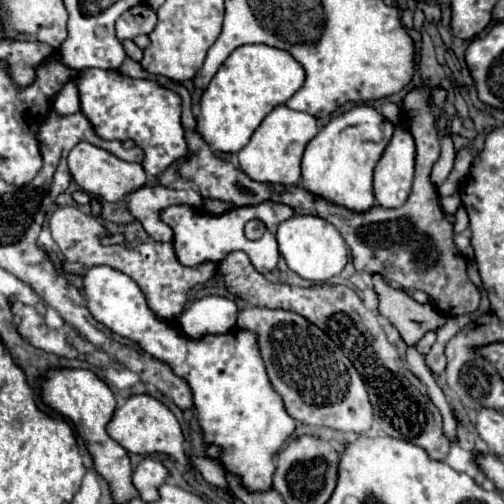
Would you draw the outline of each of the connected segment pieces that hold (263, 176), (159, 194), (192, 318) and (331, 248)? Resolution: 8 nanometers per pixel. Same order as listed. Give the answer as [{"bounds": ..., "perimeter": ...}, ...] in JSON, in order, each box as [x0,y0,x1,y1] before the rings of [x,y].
[{"bounds":[239,105,319,185],"perimeter":[[[287,105],[275,107],[255,129],[251,141],[239,151],[239,165],[253,181],[271,181],[281,185],[295,185],[301,179],[301,157],[305,145],[319,133],[317,119],[309,113],[293,111]]]},{"bounds":[127,185,203,243],"perimeter":[[[143,185],[135,189],[135,193],[127,195],[127,209],[129,213],[143,225],[143,229],[161,243],[169,243],[173,239],[173,231],[159,219],[159,211],[169,205],[189,205],[195,209],[201,209],[203,197],[189,189],[169,189],[163,185]]]},{"bounds":[177,297,237,339],"perimeter":[[[203,297],[177,317],[177,327],[189,339],[201,339],[209,333],[229,333],[235,329],[237,305],[225,297]]]},{"bounds":[277,215,349,283],"perimeter":[[[295,215],[283,221],[277,229],[277,243],[279,243],[279,251],[285,257],[289,269],[309,281],[319,281],[319,283],[329,281],[331,277],[343,271],[349,259],[347,243],[339,235],[339,231],[331,223],[323,221],[321,217]]]}]

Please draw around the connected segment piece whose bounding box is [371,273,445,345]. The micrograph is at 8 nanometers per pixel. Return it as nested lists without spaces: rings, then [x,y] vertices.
[[[373,273],[371,281],[379,299],[379,313],[397,327],[407,345],[417,345],[427,331],[445,325],[445,315],[431,303],[417,303],[403,289],[393,289],[379,273]]]

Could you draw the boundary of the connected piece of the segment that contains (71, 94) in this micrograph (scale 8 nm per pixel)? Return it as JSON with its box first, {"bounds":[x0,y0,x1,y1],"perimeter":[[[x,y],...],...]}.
{"bounds":[53,83,79,117],"perimeter":[[[67,83],[61,87],[61,91],[57,93],[57,97],[53,101],[53,109],[61,117],[79,111],[79,91],[73,83]]]}

